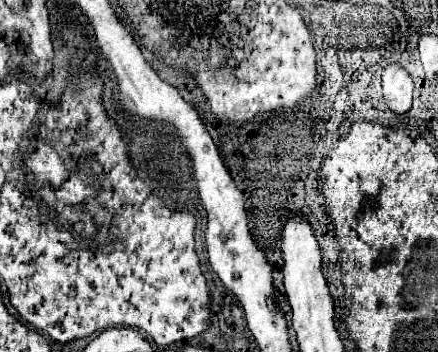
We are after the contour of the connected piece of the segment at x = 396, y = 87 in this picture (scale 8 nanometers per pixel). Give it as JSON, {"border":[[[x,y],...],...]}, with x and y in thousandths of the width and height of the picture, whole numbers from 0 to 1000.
{"border":[[[886,179],[872,207],[872,259],[881,298],[904,321],[927,321],[941,304],[945,230],[909,179]]]}

